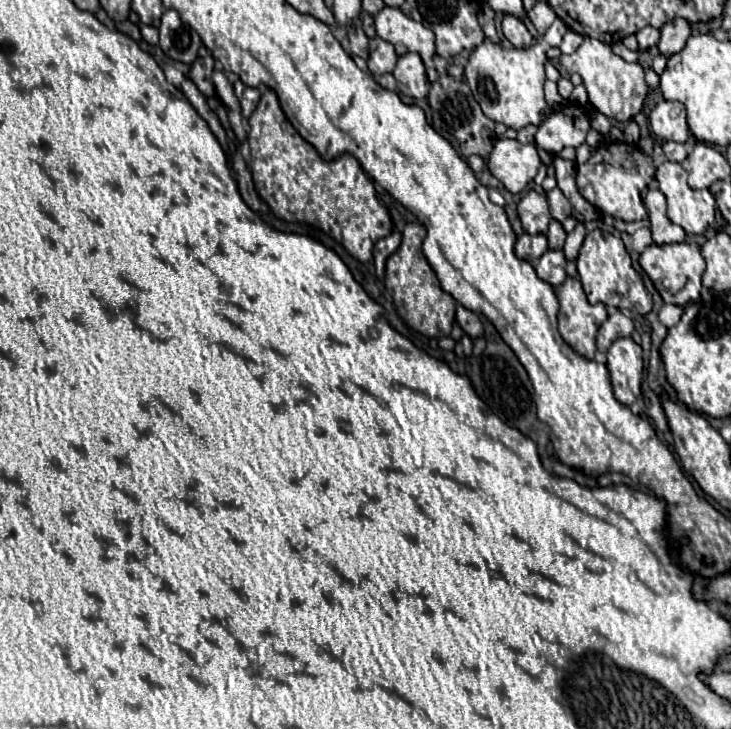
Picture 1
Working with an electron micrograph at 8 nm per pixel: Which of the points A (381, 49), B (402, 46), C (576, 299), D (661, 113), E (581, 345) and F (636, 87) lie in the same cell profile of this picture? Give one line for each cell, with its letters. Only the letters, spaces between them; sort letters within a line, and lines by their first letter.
A
B
C E
D
F

